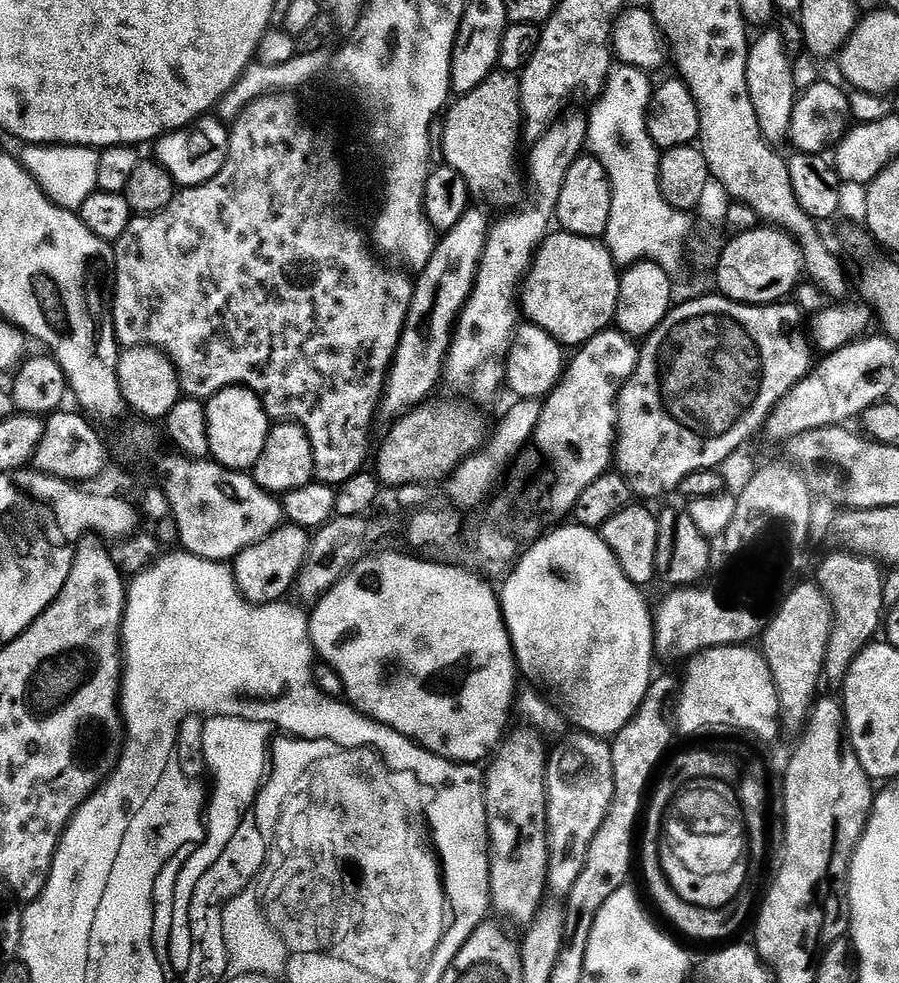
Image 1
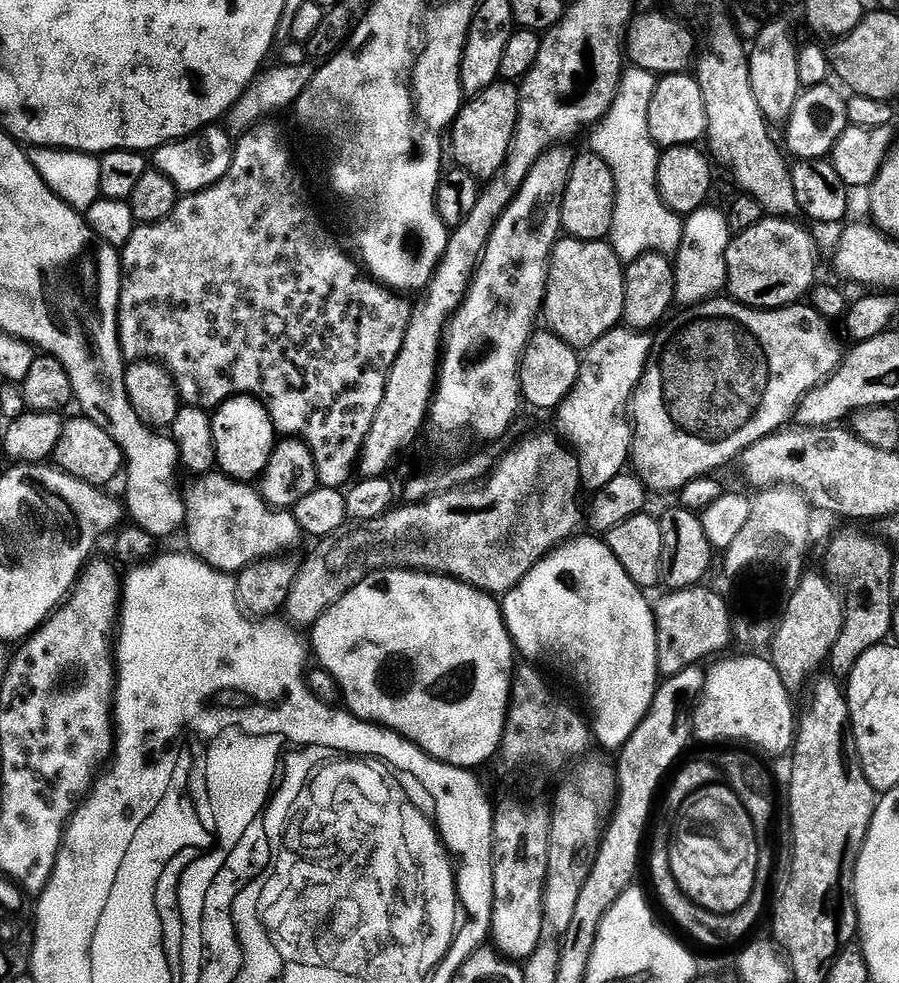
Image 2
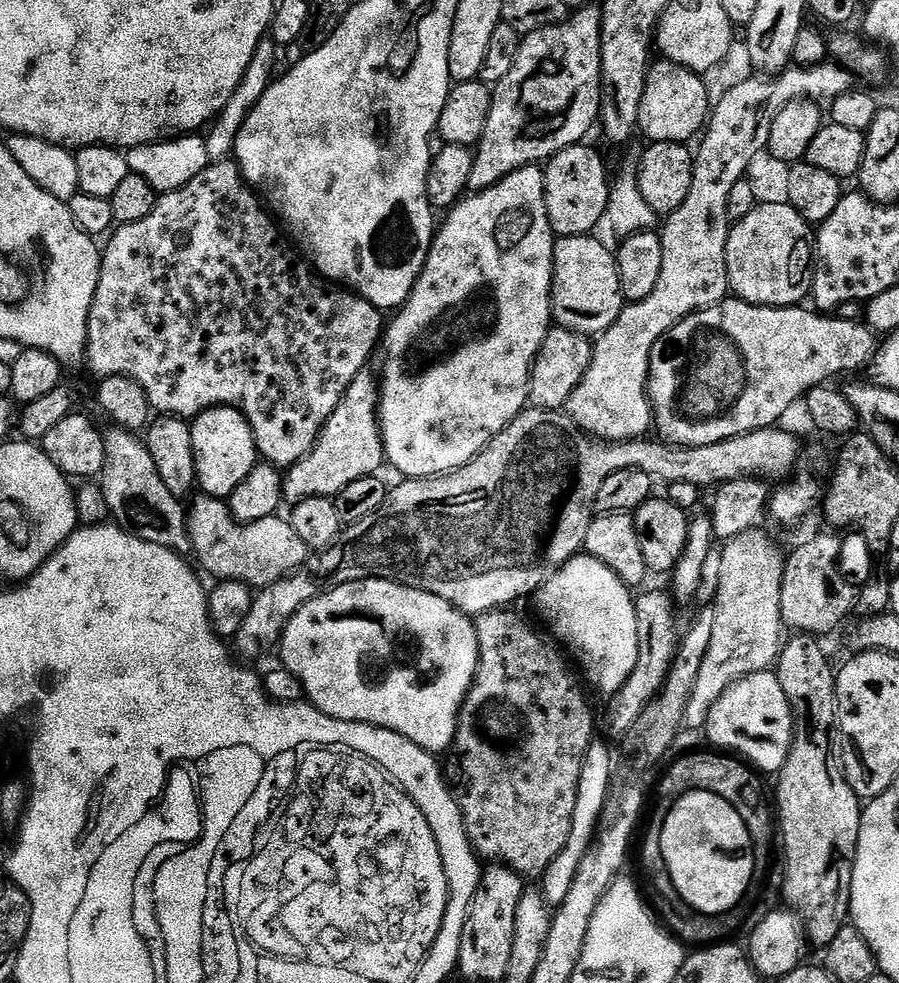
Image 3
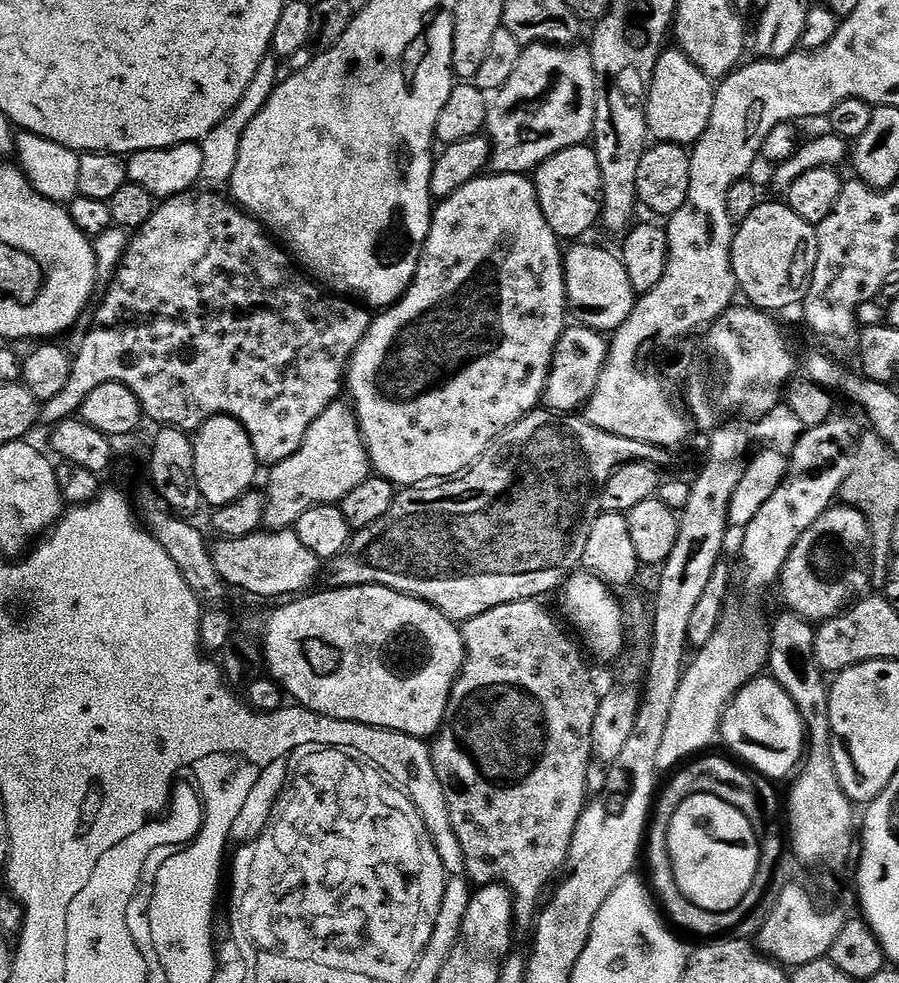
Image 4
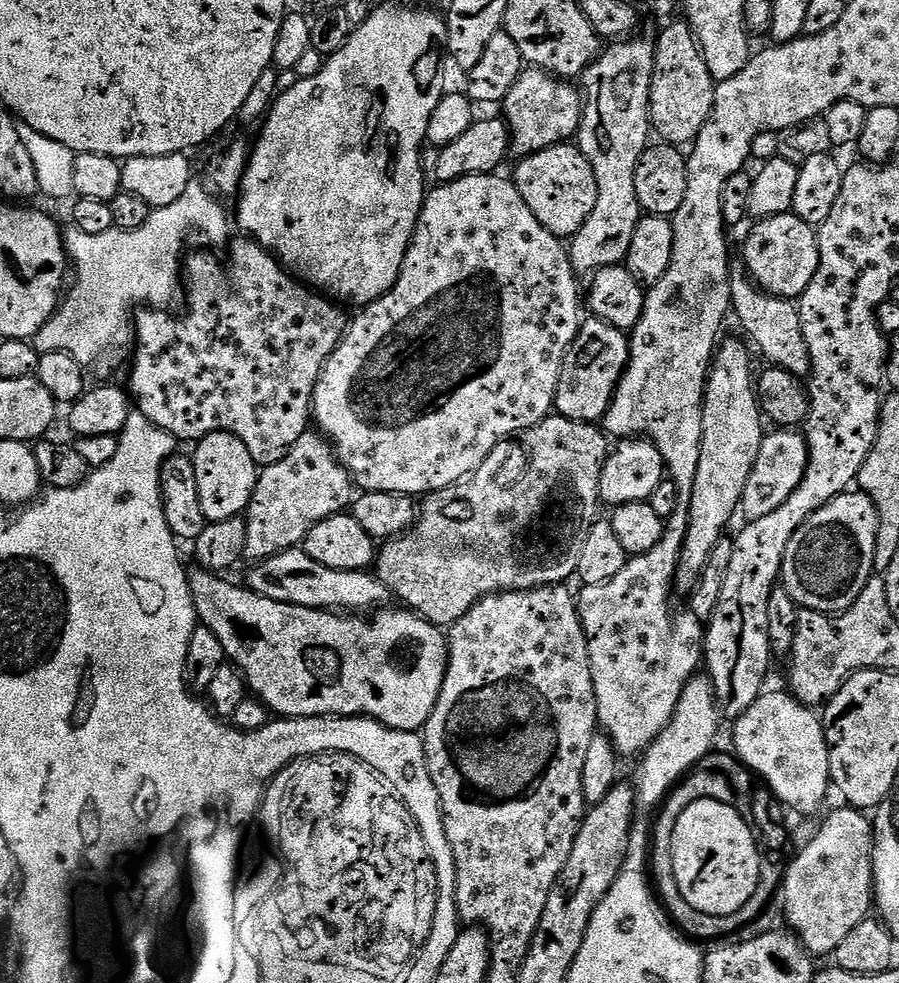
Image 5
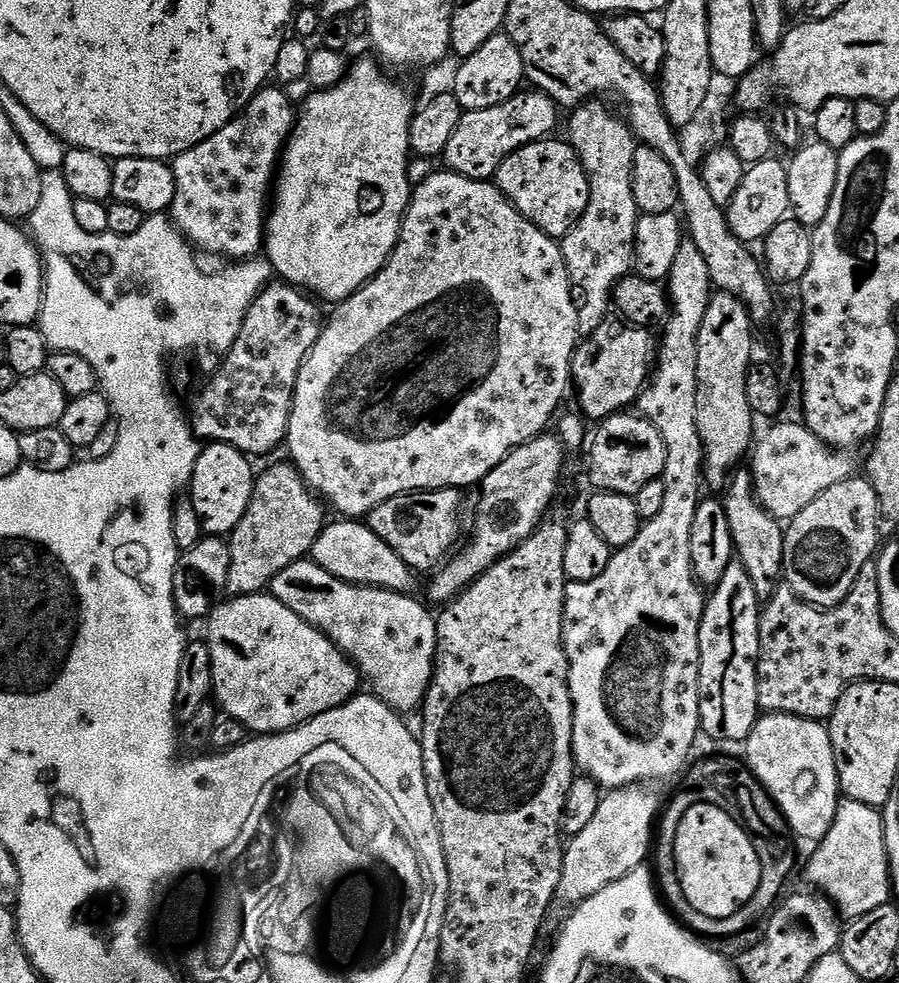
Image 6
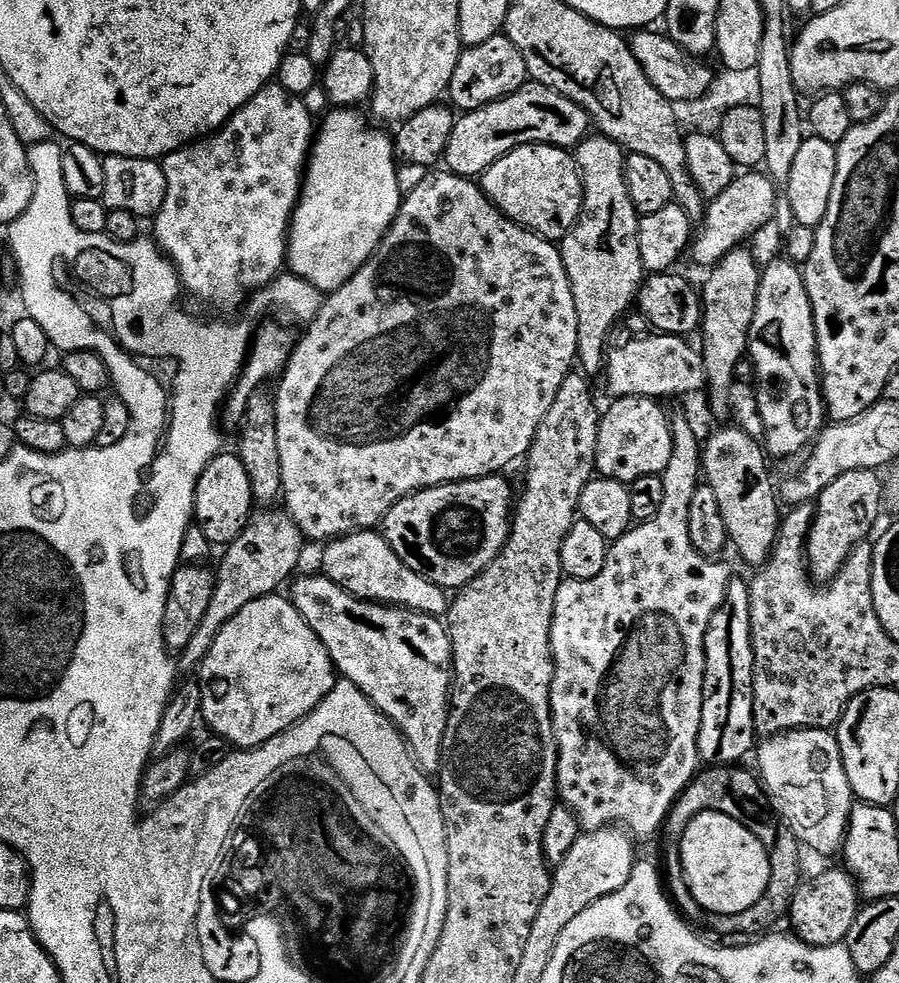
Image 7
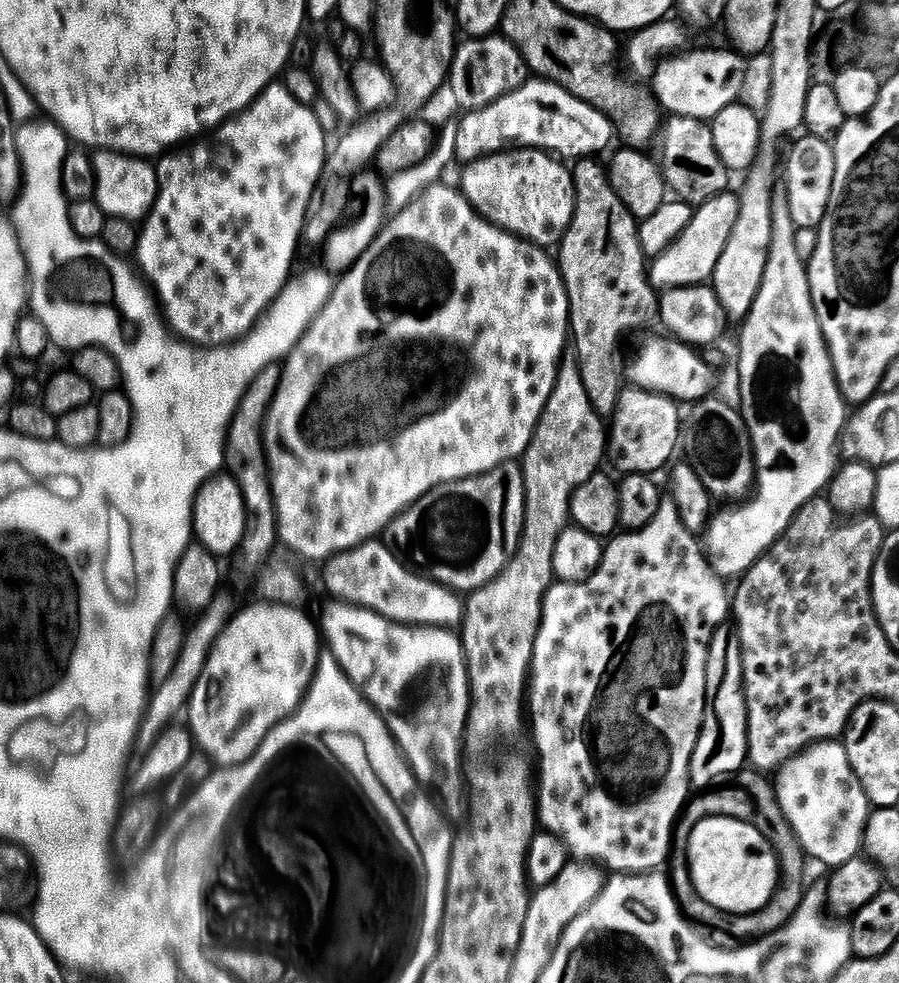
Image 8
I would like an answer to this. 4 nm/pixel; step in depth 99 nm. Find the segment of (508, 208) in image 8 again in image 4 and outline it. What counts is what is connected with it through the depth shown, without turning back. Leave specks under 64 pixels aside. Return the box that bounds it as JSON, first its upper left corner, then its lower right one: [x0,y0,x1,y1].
[534,144,604,242]

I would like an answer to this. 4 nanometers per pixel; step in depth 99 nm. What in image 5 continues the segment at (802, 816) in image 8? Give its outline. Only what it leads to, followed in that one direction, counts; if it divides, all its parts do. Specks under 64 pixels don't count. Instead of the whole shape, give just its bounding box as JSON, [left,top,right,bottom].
[732,691,830,812]

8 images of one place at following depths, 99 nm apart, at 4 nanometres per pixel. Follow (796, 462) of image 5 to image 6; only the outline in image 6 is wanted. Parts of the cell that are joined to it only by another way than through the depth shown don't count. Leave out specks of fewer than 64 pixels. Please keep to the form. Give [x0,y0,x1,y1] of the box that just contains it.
[750,422,857,522]

